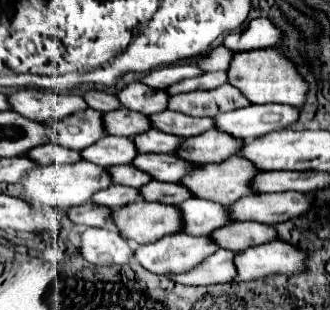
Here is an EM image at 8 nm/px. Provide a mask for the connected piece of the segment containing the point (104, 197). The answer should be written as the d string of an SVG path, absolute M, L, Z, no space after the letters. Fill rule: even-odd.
M110 185L108 189L96 193L92 197L92 203L100 203L100 205L106 205L110 209L118 209L118 207L124 207L128 203L136 203L140 199L142 199L140 189L124 187L124 185Z

